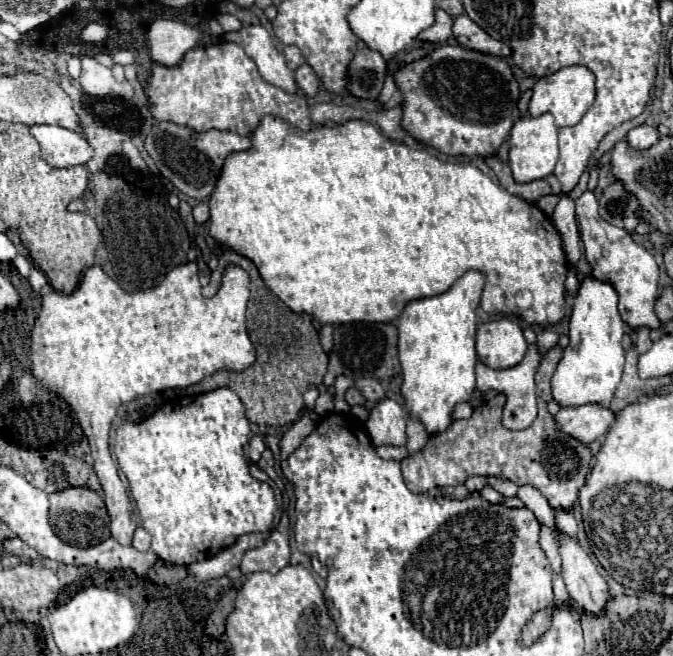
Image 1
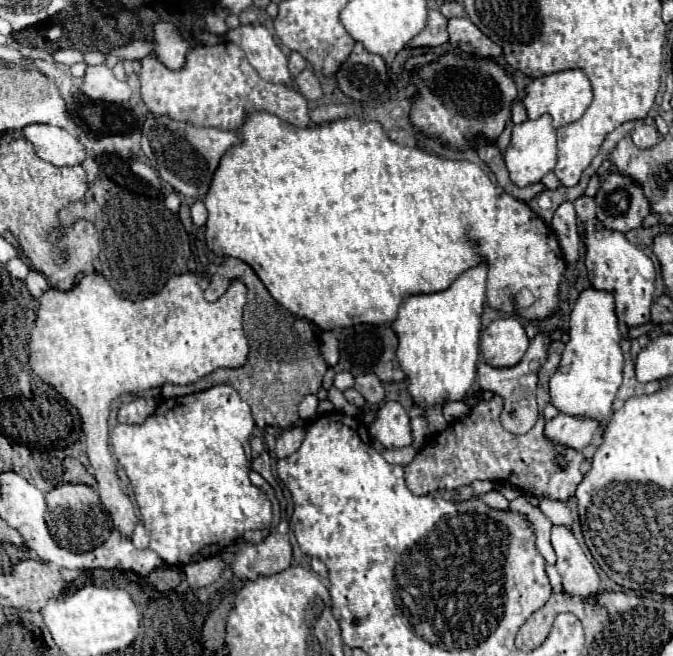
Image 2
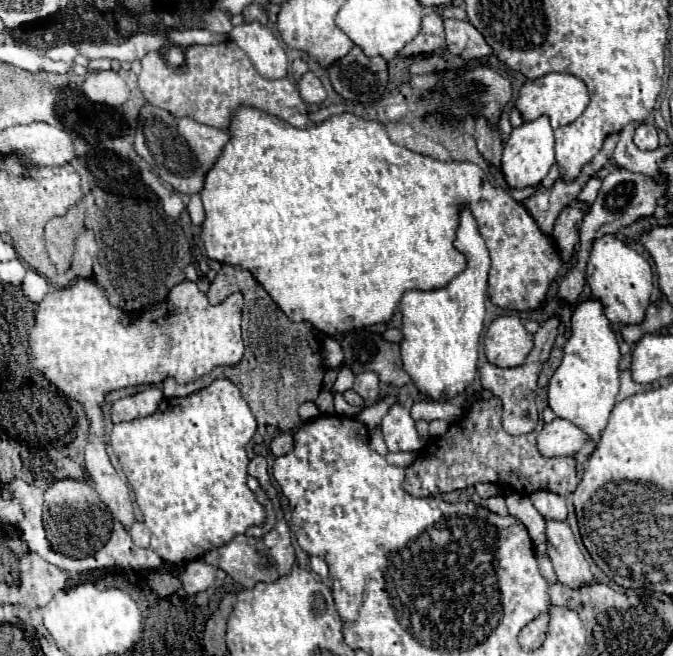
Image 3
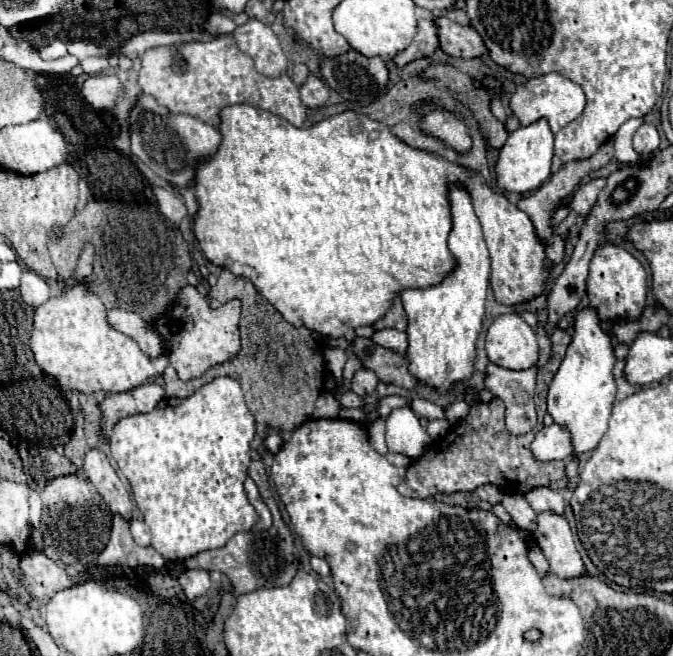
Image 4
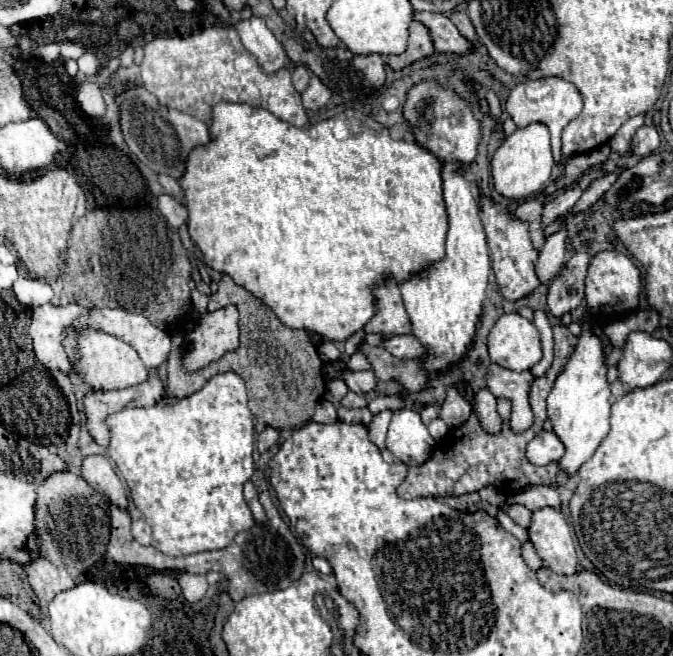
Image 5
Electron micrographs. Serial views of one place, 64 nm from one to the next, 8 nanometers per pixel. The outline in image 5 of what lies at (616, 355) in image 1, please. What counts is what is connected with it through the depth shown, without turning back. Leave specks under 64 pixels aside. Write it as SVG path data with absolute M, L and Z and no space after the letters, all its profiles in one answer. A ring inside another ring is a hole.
M582 322L582 332L576 342L576 350L568 358L564 370L556 378L548 394L548 418L552 420L554 432L566 446L566 454L560 460L560 468L574 474L598 448L610 430L610 382L606 380L606 354L598 334L594 334L590 322Z

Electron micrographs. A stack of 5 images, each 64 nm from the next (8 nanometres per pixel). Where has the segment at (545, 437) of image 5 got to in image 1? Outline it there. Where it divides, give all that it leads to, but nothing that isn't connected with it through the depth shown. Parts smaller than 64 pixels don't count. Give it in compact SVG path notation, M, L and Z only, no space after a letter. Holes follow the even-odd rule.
M582 404L580 408L562 408L556 414L556 422L562 432L574 436L582 444L590 444L596 438L606 436L616 420L616 412L602 404Z

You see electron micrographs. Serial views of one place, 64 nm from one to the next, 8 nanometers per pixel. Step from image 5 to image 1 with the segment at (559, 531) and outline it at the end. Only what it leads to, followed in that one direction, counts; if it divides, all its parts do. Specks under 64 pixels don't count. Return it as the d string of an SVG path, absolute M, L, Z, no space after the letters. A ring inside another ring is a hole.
M566 534L558 536L562 554L562 578L570 592L574 604L588 614L604 614L604 604L612 598L608 594L608 584L600 576L598 568L582 546Z

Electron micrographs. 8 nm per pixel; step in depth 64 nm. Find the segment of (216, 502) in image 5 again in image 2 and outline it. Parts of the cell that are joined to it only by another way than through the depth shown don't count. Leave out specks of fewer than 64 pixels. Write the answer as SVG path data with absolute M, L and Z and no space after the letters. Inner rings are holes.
M228 384L172 398L172 406L168 410L154 412L146 422L132 426L118 424L112 430L112 452L120 466L124 466L132 484L142 522L152 536L150 548L166 564L186 566L196 560L206 560L238 540L246 530L264 530L270 526L272 502L248 478L250 462L244 454L244 444L250 440L252 430L254 420L250 406Z

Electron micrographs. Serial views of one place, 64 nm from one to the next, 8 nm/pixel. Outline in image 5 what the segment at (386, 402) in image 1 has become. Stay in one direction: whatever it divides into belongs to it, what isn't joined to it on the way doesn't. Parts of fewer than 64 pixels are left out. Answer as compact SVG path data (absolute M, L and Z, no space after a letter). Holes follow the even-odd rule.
M402 408L392 414L386 448L404 464L422 464L430 456L434 444L434 438L428 434L416 410Z

